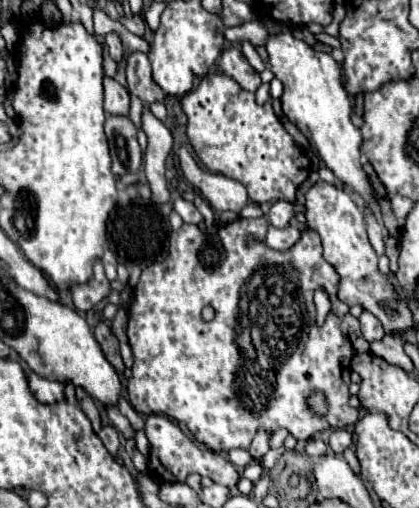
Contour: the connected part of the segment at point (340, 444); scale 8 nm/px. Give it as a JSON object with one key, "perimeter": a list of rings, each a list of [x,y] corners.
{"perimeter":[[[333,429],[329,433],[329,447],[335,451],[335,453],[343,453],[349,445],[351,445],[351,433],[345,431],[345,429]]]}

